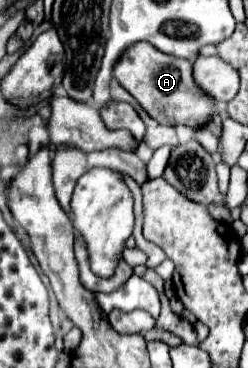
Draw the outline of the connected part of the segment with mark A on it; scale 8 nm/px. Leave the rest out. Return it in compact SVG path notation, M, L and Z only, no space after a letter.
M135 44L123 58L117 62L113 76L117 82L141 104L141 108L159 124L165 126L189 126L189 128L203 128L211 122L213 114L217 114L215 100L205 94L195 78L193 78L193 64L183 58L167 56L151 44Z

